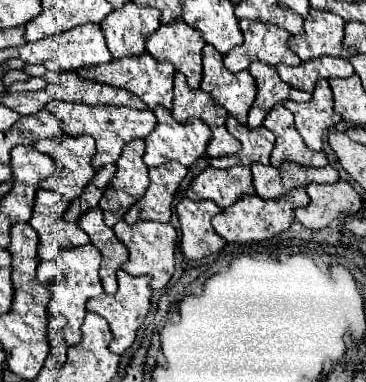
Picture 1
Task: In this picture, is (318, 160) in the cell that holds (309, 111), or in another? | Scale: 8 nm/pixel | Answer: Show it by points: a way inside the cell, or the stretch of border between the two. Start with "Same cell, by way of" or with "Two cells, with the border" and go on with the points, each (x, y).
Two cells, with the border (283, 103), (294, 115), (296, 130), (304, 139), (306, 146), (314, 152), (322, 151)

